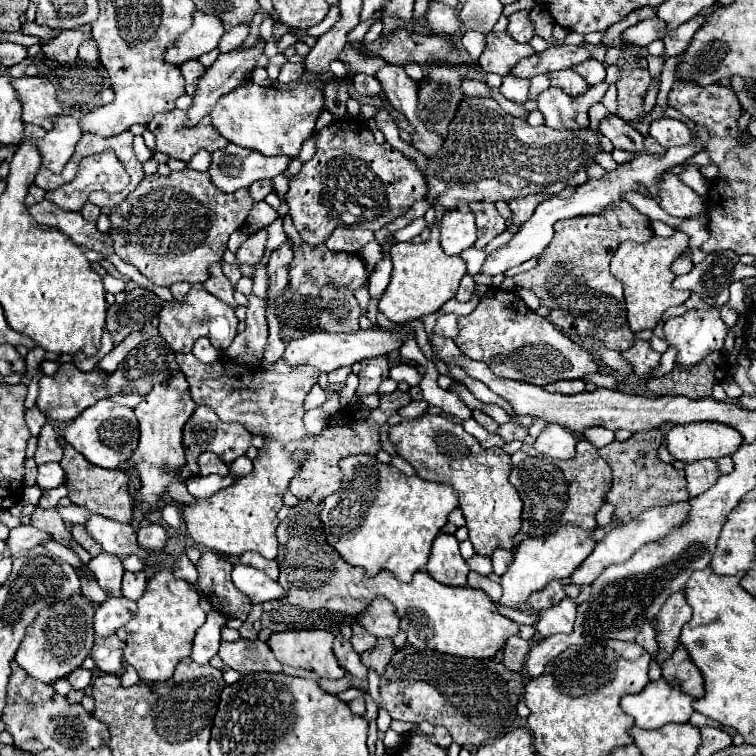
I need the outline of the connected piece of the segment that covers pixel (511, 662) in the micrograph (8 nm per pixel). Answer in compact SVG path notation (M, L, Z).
M510 636L504 648L504 666L514 672L522 672L526 664L526 656L530 652L530 642L520 636Z

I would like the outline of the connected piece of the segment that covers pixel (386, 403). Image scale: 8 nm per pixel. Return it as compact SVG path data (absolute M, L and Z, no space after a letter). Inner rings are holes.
M396 390L390 396L380 396L380 406L376 410L372 410L366 420L352 420L350 416L344 416L344 424L328 426L326 430L322 430L322 434L318 438L304 438L300 442L290 442L288 444L288 452L296 450L296 448L306 450L306 458L304 458L298 474L290 482L290 492L294 496L298 496L300 500L310 498L314 502L322 502L326 496L336 492L338 486L340 486L340 480L342 480L342 474L340 474L340 468L338 468L338 460L346 458L346 456L352 456L352 454L376 456L376 452L380 450L380 438L378 438L380 426L392 414L396 414L396 410L400 406L404 406L408 402L410 402L410 394Z

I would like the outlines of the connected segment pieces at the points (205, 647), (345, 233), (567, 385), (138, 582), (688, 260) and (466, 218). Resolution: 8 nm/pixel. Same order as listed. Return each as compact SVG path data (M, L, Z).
M212 610L208 612L208 618L204 622L202 628L198 628L196 638L194 638L194 646L192 646L192 654L190 658L198 664L206 664L220 648L220 628L226 624L226 618Z
M336 228L326 246L330 250L344 250L344 252L358 252L362 246L374 240L374 232L370 230L350 230L350 228Z
M560 380L560 382L552 382L544 386L544 390L560 392L560 394L578 394L578 392L584 392L584 388L586 384L582 380Z
M126 572L122 580L122 594L128 600L138 600L146 588L146 572Z
M684 254L684 256L678 256L676 260L674 260L674 264L672 264L672 270L676 272L676 274L686 274L688 270L692 270L692 256L690 254Z
M450 210L442 218L440 246L446 254L460 254L474 246L478 238L474 216L470 210Z

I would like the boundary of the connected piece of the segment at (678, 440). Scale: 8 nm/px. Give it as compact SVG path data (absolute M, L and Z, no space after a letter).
M718 422L674 426L666 436L668 452L682 462L732 456L742 444L740 432Z

